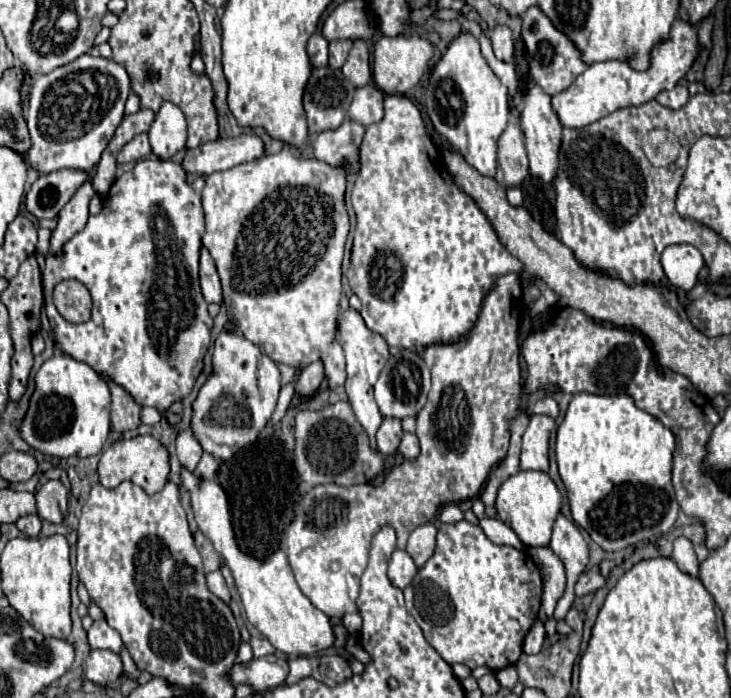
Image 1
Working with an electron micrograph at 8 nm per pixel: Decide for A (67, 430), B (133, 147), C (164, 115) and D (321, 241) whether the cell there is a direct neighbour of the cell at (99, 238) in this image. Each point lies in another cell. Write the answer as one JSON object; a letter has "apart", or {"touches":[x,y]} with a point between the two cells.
{"A":{"touches":[80,361]},"B":{"touches":[142,158]},"C":{"touches":[161,159]},"D":{"touches":[204,220]}}

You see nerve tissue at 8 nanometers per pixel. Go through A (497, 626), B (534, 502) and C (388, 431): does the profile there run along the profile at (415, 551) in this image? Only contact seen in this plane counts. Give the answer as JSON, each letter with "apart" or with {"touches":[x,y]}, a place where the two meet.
{"A":{"touches":[435,546]},"B":"apart","C":"apart"}

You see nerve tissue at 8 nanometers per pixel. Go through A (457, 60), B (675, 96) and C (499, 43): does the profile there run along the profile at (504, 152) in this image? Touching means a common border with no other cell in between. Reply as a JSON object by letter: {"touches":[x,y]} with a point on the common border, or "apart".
{"A":{"touches":[498,141]},"B":"apart","C":"apart"}

